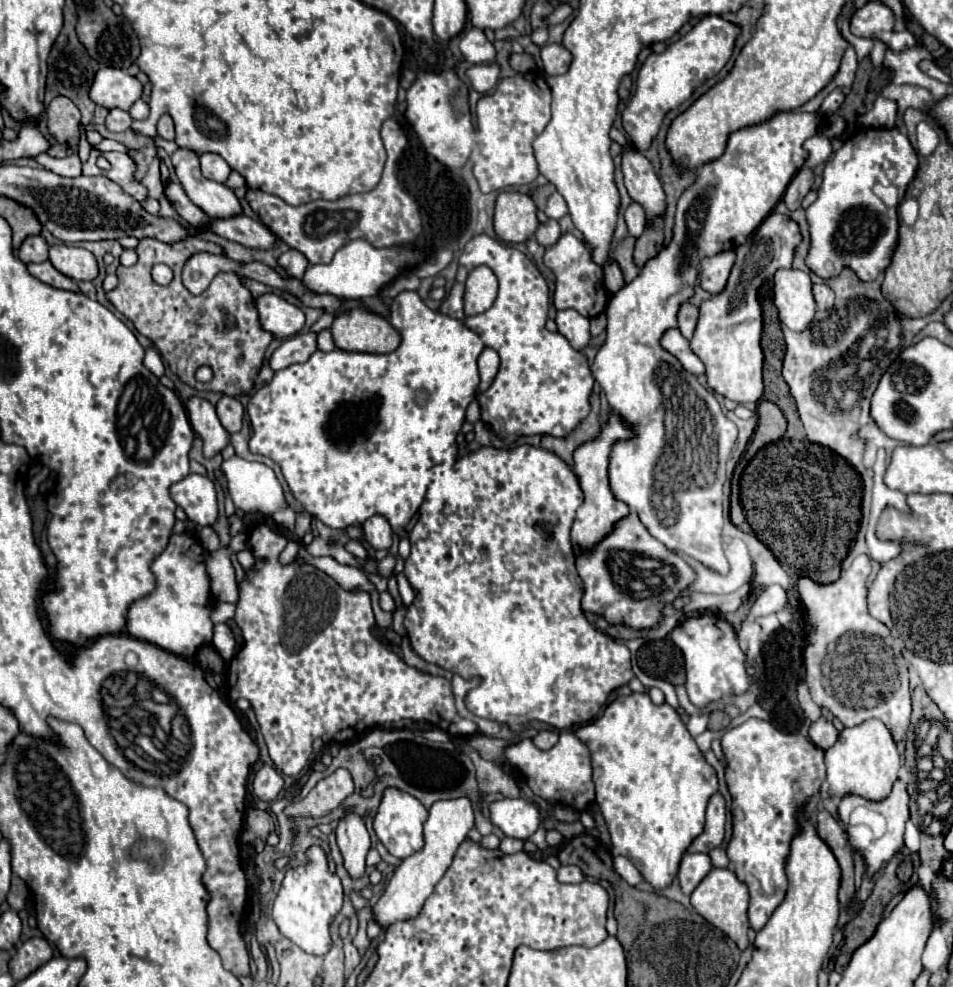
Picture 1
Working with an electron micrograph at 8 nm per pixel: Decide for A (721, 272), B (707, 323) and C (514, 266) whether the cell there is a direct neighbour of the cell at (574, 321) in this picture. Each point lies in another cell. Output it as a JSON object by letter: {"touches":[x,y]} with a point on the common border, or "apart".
{"A":"apart","B":"apart","C":{"touches":[569,341]}}

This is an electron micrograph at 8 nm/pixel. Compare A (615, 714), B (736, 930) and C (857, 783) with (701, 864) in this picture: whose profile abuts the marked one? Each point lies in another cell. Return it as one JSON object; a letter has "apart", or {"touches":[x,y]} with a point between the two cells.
{"A":{"touches":[679,863]},"B":{"touches":[701,881]},"C":"apart"}

